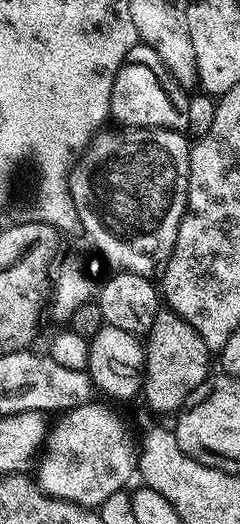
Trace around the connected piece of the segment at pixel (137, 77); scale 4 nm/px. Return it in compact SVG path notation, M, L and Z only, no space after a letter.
M137 42L130 50L130 54L126 54L124 64L122 67L120 67L118 74L114 78L114 90L110 94L110 116L113 121L116 119L117 122L120 123L117 125L123 126L128 130L133 128L173 128L175 132L184 132L185 129L187 129L187 108L189 97L189 93L182 90L182 85L176 81L176 77L173 76L172 71L168 69L168 65L163 64L154 54L154 50L150 46Z

